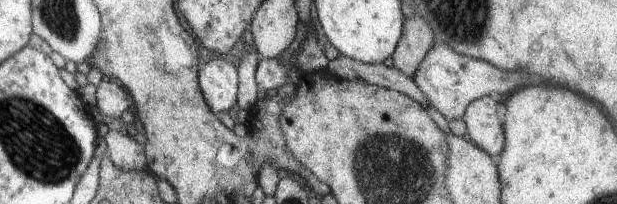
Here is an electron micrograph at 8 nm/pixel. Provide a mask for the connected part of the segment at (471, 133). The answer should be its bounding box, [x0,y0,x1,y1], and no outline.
[461,96,504,156]

